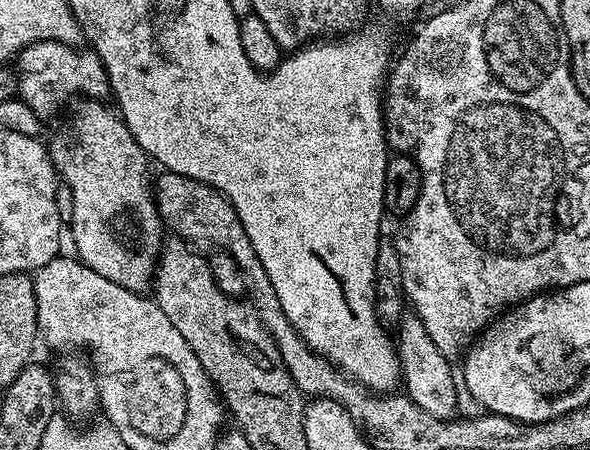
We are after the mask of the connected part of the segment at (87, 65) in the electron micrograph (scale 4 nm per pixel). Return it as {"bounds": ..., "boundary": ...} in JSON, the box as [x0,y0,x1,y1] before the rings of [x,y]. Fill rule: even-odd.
{"bounds":[16,42,111,120],"boundary":[[[37,42],[26,46],[16,55],[18,76],[17,97],[36,112],[36,116],[49,120],[62,105],[78,99],[102,100],[111,93],[110,81],[104,64],[90,48],[65,46],[59,42]]]}

